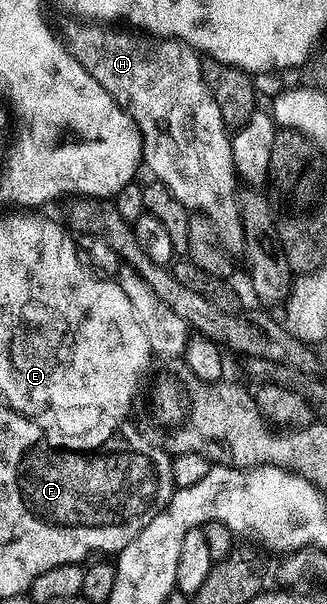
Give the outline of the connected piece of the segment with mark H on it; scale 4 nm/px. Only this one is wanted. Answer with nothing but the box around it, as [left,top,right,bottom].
[62,18,240,230]

